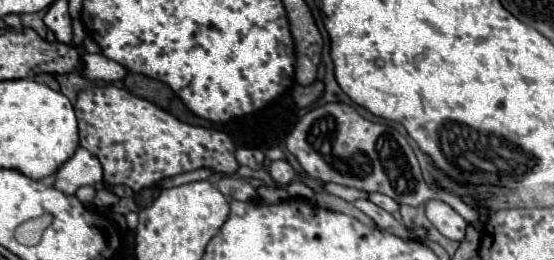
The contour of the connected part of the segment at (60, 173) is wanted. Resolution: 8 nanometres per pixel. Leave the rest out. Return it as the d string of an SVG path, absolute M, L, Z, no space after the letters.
M81 146L53 174L53 186L69 196L73 196L81 186L93 186L101 180L103 180L103 168L99 160L95 160L95 156L91 156L91 152L87 152Z

